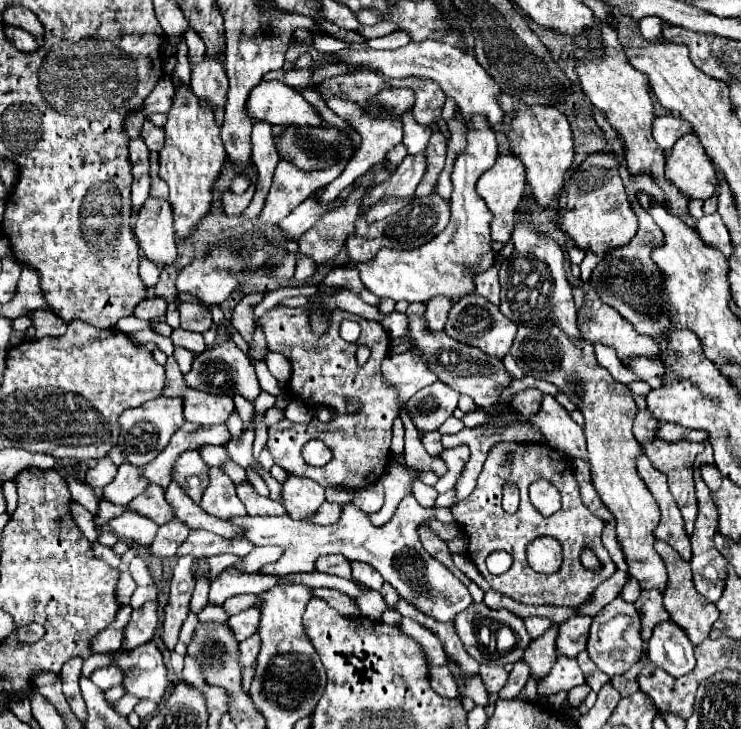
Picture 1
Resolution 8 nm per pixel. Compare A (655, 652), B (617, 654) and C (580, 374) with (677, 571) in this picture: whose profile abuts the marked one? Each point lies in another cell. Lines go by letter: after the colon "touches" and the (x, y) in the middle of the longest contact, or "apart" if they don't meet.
A: touches (684, 631)
B: apart
C: touches (663, 565)

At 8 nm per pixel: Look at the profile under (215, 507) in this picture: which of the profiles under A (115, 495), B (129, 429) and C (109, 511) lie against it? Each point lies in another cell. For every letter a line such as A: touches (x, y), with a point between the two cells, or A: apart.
A: apart
B: apart
C: apart

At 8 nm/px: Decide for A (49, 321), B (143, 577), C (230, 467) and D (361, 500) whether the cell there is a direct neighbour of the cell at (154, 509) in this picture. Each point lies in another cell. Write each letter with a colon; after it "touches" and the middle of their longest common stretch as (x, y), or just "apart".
A: apart
B: apart
C: apart
D: apart

